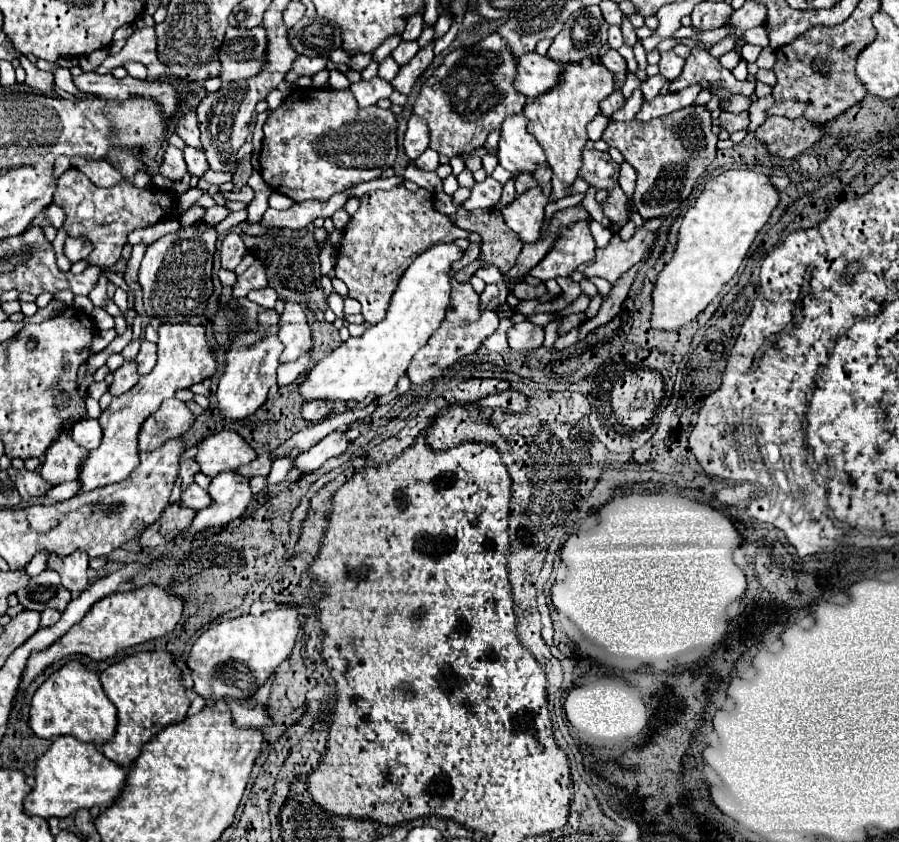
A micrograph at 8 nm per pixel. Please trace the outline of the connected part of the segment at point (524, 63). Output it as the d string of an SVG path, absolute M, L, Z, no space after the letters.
M527 53L517 59L519 65L519 77L515 79L515 89L521 89L523 95L529 99L535 99L543 93L549 93L561 83L563 75L563 65L537 55L537 53Z

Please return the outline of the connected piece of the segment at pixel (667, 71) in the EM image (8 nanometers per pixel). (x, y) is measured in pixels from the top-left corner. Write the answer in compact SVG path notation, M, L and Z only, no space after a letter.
M675 51L661 53L659 71L661 71L661 75L667 75L667 77L669 77L669 81L673 81L673 79L677 79L677 77L679 77L679 73L681 73L683 65L685 65L685 61L683 61L679 55L675 55Z

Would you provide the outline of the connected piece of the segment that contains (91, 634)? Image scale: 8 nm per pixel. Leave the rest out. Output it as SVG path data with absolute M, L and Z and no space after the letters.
M145 585L135 591L107 595L105 599L97 601L87 611L87 615L79 623L75 623L61 639L57 639L53 645L49 645L39 653L31 653L19 691L27 689L31 681L47 667L51 667L55 661L61 661L73 655L83 655L83 657L89 657L91 661L105 661L105 659L111 659L113 653L119 653L133 645L167 635L169 631L175 629L177 621L181 619L181 609L183 609L183 601L179 597L169 595L167 591L155 585Z

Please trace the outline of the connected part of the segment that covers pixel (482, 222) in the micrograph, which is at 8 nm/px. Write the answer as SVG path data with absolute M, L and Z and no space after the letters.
M459 209L455 215L455 225L465 231L475 231L483 239L483 253L481 261L485 267L497 265L501 271L511 269L515 265L515 259L519 255L519 249L523 243L511 229L507 229L505 219L499 209Z

